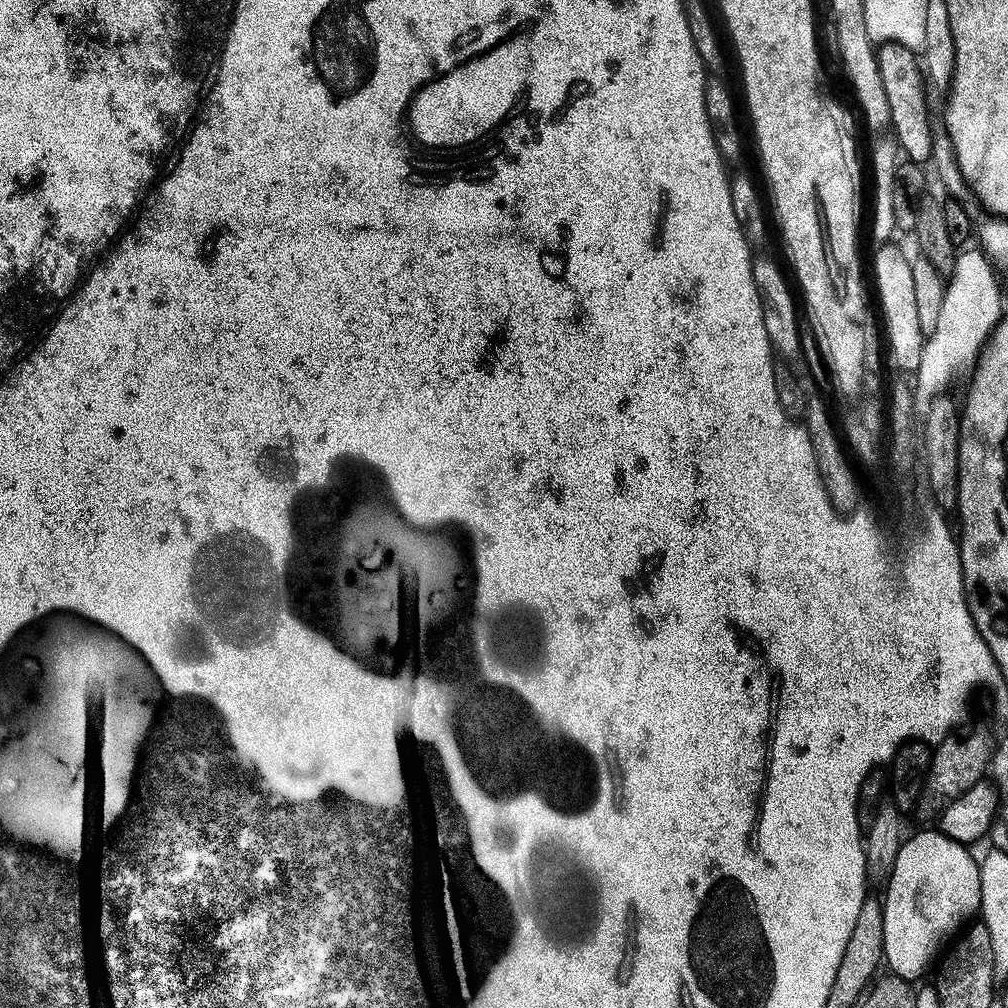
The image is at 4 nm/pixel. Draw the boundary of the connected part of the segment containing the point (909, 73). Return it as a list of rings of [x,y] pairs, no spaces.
[[[886,42],[875,49],[878,62],[878,74],[882,74],[882,86],[886,89],[888,103],[888,123],[893,132],[899,151],[909,161],[921,166],[932,159],[932,120],[928,117],[928,96],[924,93],[926,76],[921,61],[911,48],[902,46],[902,42]]]

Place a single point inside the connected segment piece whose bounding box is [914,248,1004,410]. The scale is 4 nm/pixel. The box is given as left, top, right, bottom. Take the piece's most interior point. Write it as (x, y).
(971, 308)

